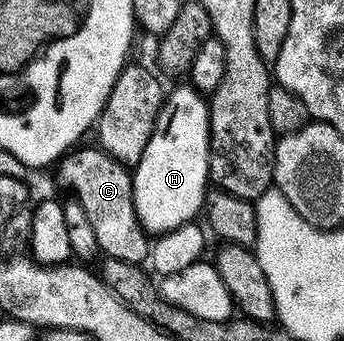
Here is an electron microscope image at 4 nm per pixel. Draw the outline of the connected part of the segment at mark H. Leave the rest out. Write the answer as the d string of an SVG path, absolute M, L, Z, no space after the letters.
M197 86L169 88L163 98L158 120L154 123L154 133L138 163L133 164L134 207L142 227L155 236L176 229L180 225L197 220L203 210L208 194L210 177L210 109L207 100Z

